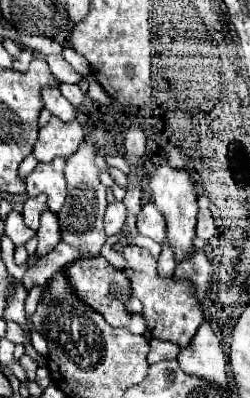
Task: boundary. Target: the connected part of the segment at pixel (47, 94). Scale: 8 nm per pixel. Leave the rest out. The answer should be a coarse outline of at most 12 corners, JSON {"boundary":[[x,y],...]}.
{"boundary":[[59,87],[43,88],[45,108],[69,122],[76,108],[61,96]]}

